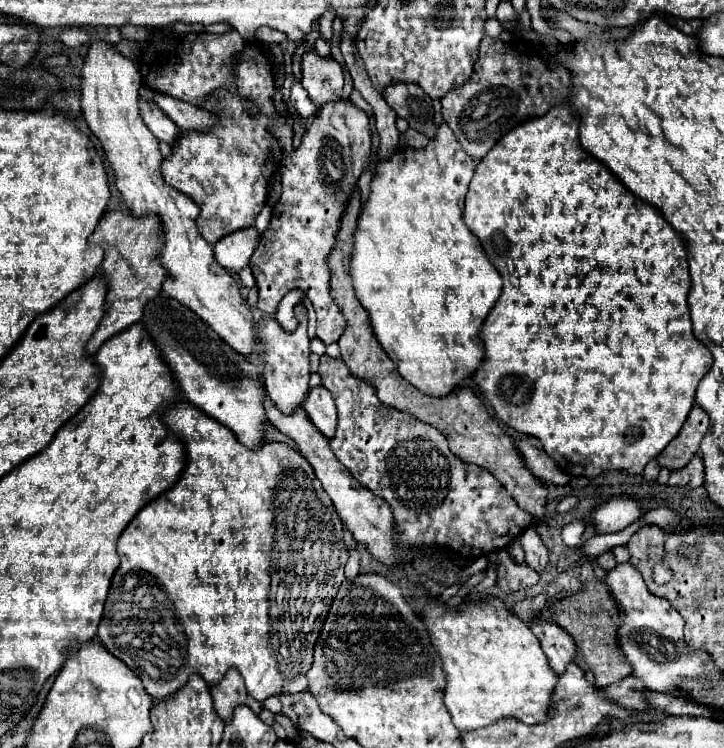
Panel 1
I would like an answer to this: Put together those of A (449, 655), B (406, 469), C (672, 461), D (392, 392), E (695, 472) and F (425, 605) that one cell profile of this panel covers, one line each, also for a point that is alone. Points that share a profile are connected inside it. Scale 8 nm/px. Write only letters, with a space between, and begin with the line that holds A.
A F
B
C
D
E

